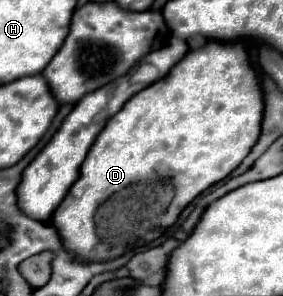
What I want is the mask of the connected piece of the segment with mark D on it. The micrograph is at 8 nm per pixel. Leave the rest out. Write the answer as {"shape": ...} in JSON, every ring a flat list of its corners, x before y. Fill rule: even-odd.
{"shape":[[208,41,206,47,190,51,168,77,134,95,96,137,80,167,78,181,50,219,62,245,78,263,100,263,158,239,194,197,242,163,260,135,260,121,262,91,244,43]]}

